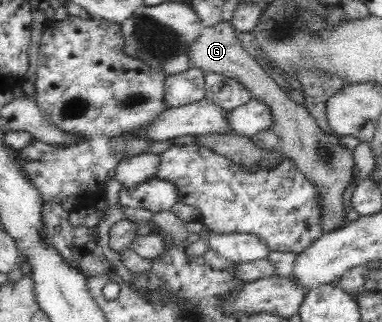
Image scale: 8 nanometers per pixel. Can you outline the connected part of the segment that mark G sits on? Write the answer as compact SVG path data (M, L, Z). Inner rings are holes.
M222 20L216 25L204 27L201 36L193 42L188 50L188 55L189 58L191 58L193 66L200 68L205 73L217 73L240 82L241 85L250 92L252 99L266 104L271 112L272 124L269 130L273 132L282 143L284 156L293 161L293 163L297 165L297 169L305 175L305 178L308 178L318 188L320 207L322 208L323 231L329 233L344 227L343 192L345 191L347 182L349 182L351 176L353 176L352 171L354 170L355 162L352 151L346 150L341 146L339 143L340 137L337 134L326 134L326 132L322 132L313 119L313 116L309 115L308 110L305 109L304 106L299 106L299 104L289 98L287 91L281 89L273 78L259 65L258 61L243 47L241 39L237 37L239 33L241 32L237 32L229 20Z

